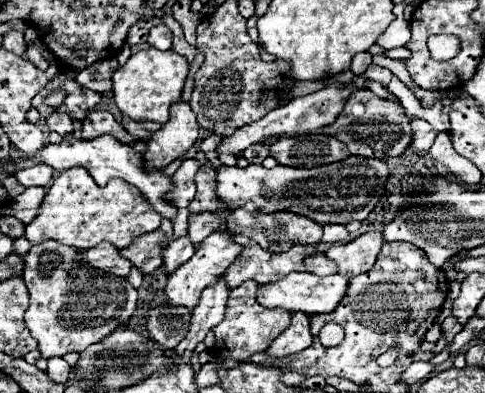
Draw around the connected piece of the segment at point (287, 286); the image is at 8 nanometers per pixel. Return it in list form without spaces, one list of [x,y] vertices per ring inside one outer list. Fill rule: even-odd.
[[[289,273],[287,277],[259,285],[257,289],[257,303],[263,303],[263,307],[269,309],[287,309],[289,313],[307,313],[307,315],[317,315],[317,313],[331,313],[339,301],[343,299],[347,291],[347,279],[343,275],[329,275],[329,277],[317,277],[313,273]]]

